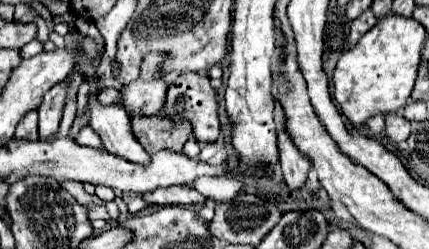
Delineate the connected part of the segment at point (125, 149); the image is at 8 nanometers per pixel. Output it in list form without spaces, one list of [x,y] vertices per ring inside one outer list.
[[[97,74],[89,78],[89,86],[91,86],[89,100],[87,100],[89,126],[101,136],[103,148],[131,162],[149,162],[149,154],[143,150],[143,146],[135,140],[131,132],[131,124],[125,108],[121,104],[105,106],[97,100],[97,94],[101,90]]]

